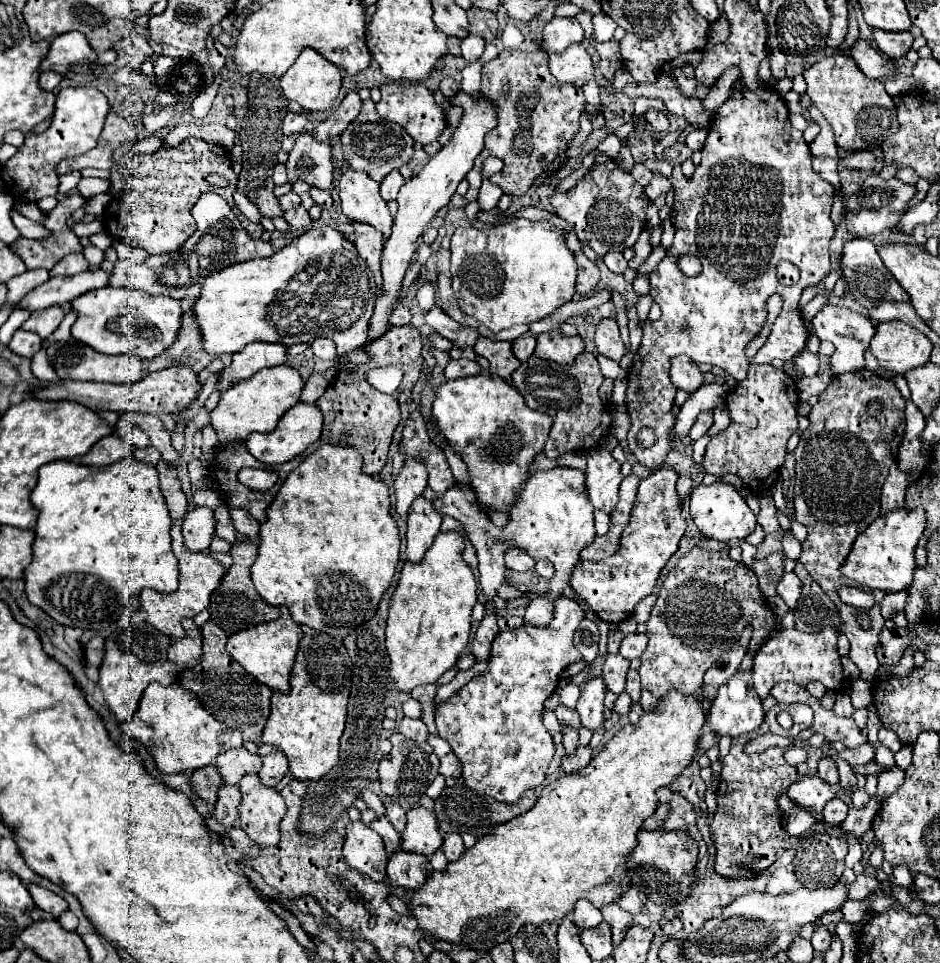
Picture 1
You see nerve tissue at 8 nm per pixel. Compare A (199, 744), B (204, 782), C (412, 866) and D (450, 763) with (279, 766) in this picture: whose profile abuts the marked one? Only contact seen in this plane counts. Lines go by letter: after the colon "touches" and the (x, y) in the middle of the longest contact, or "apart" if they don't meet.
A: apart
B: apart
C: apart
D: apart

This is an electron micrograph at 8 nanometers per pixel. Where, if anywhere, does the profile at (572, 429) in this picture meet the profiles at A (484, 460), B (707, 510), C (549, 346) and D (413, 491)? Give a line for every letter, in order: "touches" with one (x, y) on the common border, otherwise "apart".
A: touches (535, 410)
B: apart
C: touches (556, 360)
D: apart

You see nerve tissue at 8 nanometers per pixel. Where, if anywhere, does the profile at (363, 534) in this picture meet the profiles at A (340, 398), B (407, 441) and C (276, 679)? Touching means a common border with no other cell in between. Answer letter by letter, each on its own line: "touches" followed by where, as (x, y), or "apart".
A: touches (359, 454)
B: apart
C: touches (290, 614)

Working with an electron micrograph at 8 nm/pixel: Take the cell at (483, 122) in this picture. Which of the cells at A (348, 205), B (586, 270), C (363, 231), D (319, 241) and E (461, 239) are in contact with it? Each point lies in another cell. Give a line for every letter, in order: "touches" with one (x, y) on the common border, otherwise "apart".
A: touches (390, 227)
B: apart
C: touches (380, 262)
D: touches (371, 315)
E: apart

